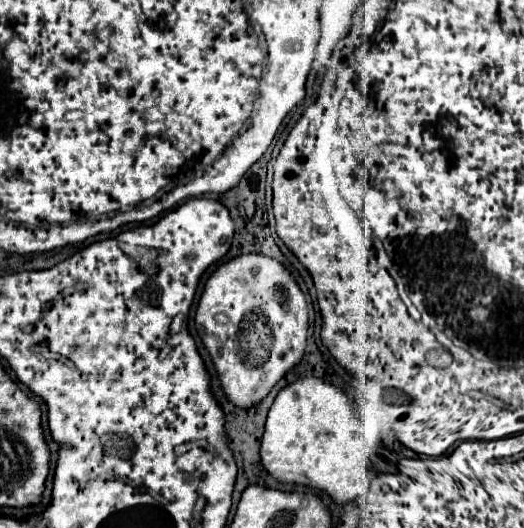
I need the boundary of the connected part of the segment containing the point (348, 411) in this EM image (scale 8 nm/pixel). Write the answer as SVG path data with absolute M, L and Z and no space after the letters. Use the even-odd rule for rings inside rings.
M303 377L279 391L269 409L265 435L261 441L261 463L275 479L283 483L301 483L323 489L331 495L333 501L345 503L363 497L361 493L365 493L369 487L367 459L369 447L363 441L363 431L357 421L357 405L343 389L319 377Z

